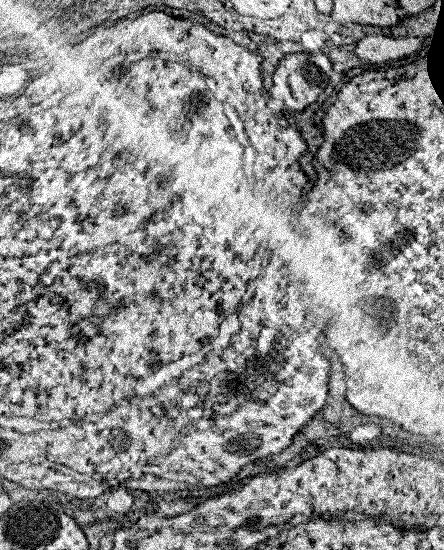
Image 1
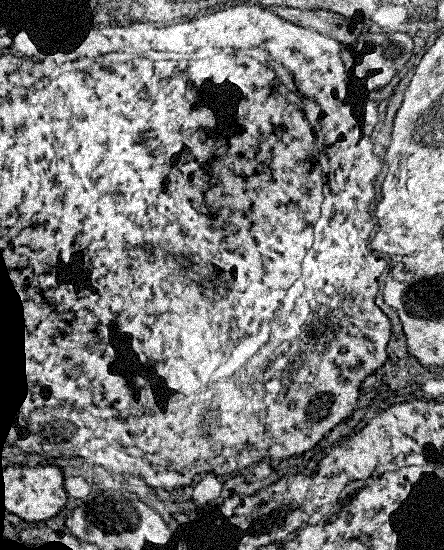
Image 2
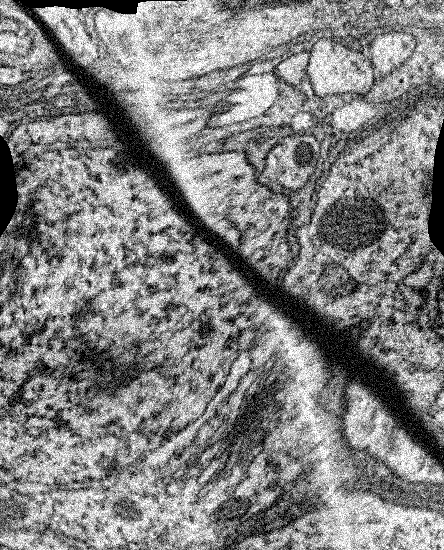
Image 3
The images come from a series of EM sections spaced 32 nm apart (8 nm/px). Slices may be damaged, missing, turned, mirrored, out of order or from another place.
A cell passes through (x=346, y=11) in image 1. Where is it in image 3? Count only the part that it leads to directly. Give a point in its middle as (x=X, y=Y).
(x=332, y=69)

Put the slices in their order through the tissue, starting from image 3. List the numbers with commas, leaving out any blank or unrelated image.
3, 1, 2

